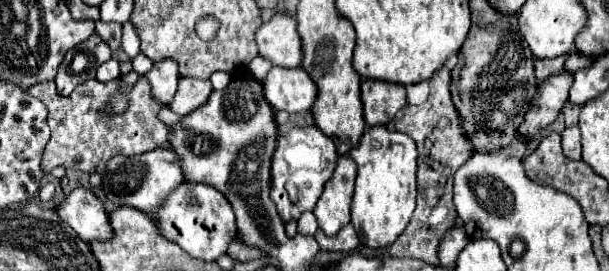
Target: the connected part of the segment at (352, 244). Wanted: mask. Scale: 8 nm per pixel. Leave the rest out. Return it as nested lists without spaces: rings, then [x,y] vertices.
[[[351,224],[343,226],[343,230],[339,230],[339,234],[335,236],[327,236],[323,234],[323,230],[317,230],[315,240],[319,242],[321,250],[329,252],[353,252],[357,248],[357,232]]]

